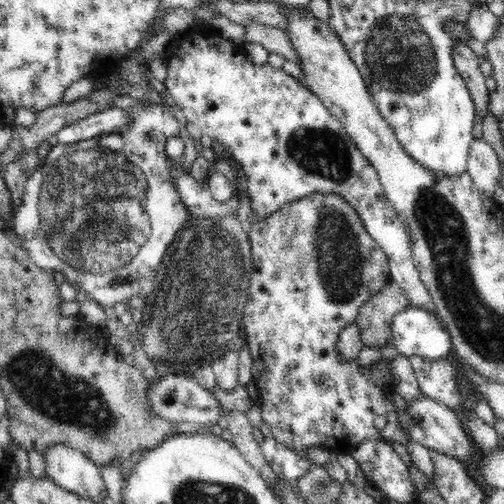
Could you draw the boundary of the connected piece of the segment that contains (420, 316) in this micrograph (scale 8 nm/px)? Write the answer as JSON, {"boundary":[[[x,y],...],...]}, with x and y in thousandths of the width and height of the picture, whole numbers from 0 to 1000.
{"boundary":[[[806,609],[780,635],[774,671],[798,708],[837,708],[867,716],[887,708],[899,679],[883,645],[849,613]]]}

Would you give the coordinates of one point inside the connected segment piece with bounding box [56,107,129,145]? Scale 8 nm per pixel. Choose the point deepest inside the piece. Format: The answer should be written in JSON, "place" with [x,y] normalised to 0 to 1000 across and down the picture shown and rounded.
{"place":[222,238]}

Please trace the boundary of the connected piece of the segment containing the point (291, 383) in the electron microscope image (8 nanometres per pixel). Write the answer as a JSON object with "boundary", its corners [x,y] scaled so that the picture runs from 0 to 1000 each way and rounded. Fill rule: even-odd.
{"boundary":[[[637,381],[611,385],[611,389],[591,395],[587,401],[560,405],[552,417],[544,417],[528,433],[512,435],[512,442],[504,444],[500,456],[494,458],[494,478],[498,506],[504,512],[504,544],[498,544],[496,550],[494,597],[486,607],[480,647],[486,655],[486,679],[494,688],[500,710],[498,742],[514,774],[518,823],[524,837],[536,847],[538,867],[552,879],[569,885],[573,895],[583,897],[599,911],[609,911],[613,891],[627,889],[643,889],[669,903],[692,901],[706,885],[718,881],[726,869],[754,869],[774,877],[792,875],[798,883],[810,879],[813,871],[808,867],[806,853],[800,853],[798,845],[792,843],[790,823],[784,817],[788,808],[778,800],[778,784],[788,778],[782,772],[782,756],[774,754],[776,714],[754,710],[748,718],[724,730],[722,736],[714,730],[708,712],[683,716],[671,700],[671,687],[667,685],[671,683],[671,663],[679,659],[679,653],[704,639],[718,605],[776,554],[770,510],[730,464],[708,417],[702,417],[692,401],[687,401],[683,393],[669,385],[639,385]],[[746,825],[758,825],[766,833],[766,845],[758,853],[750,853],[746,841],[742,841]]]}

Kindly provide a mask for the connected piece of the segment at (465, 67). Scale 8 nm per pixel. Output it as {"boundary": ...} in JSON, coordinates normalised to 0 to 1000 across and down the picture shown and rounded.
{"boundary":[[[911,85],[897,91],[897,121],[905,129],[905,143],[929,169],[944,224],[948,230],[964,230],[970,224],[970,181],[962,165],[964,149],[948,129],[948,109],[925,87]]]}

